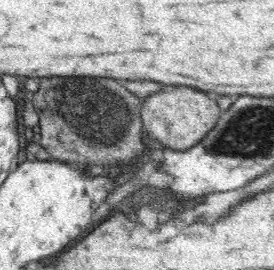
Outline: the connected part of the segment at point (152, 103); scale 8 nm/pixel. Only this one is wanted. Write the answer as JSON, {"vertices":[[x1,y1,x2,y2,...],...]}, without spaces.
{"vertices":[[164,86,160,92,148,96,142,102,140,110,140,118,146,128,144,134,150,134,154,140,158,140,160,148,172,148,178,152,188,150,196,146,200,140,204,140,204,136,218,126,222,114,224,112,218,108,218,98,194,88,180,88,180,86,176,88]]}

